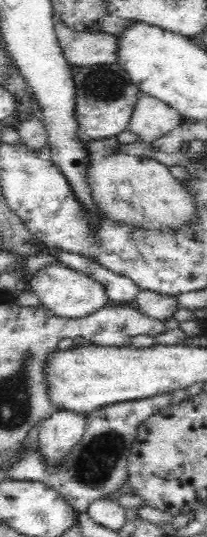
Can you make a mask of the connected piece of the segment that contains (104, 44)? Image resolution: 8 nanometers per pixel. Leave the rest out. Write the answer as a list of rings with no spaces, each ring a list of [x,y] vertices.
[[[62,22],[55,24],[55,27],[62,52],[74,68],[118,63],[118,35],[102,32],[78,34],[66,28]]]

